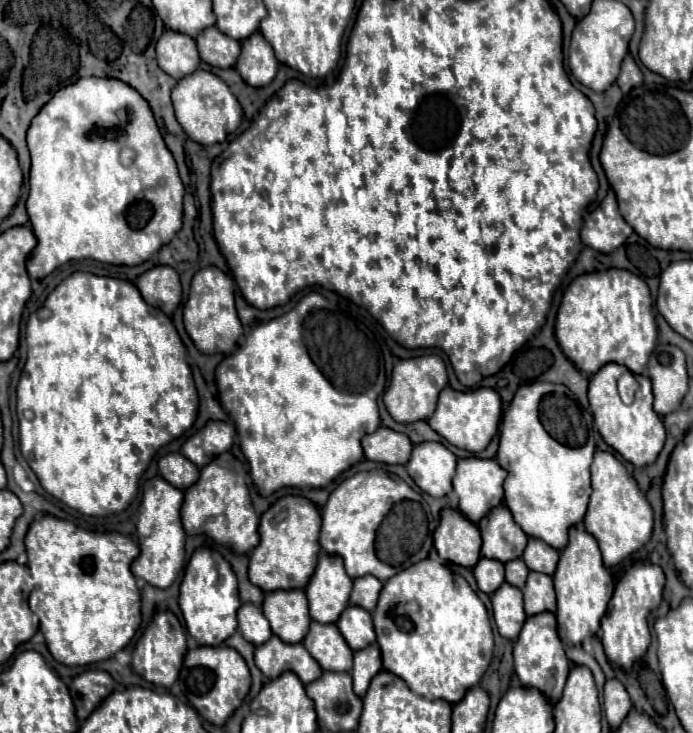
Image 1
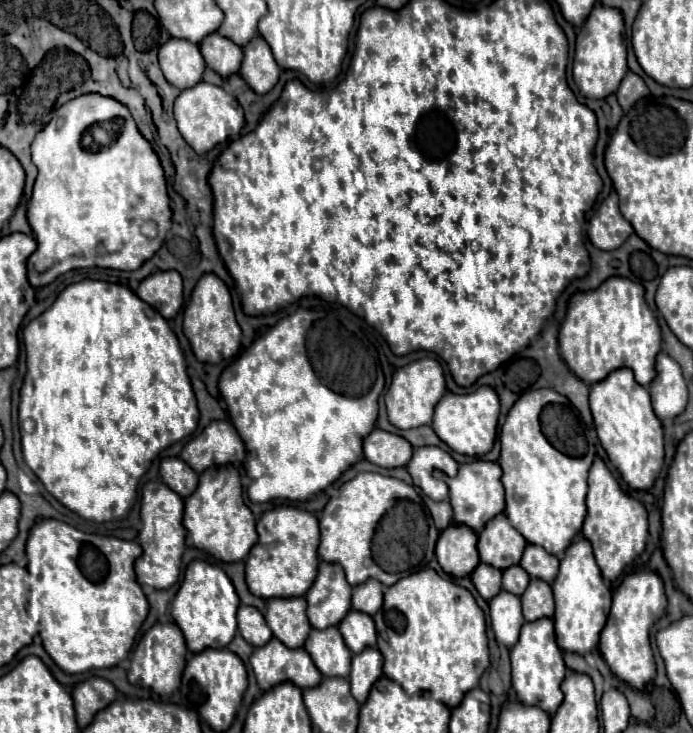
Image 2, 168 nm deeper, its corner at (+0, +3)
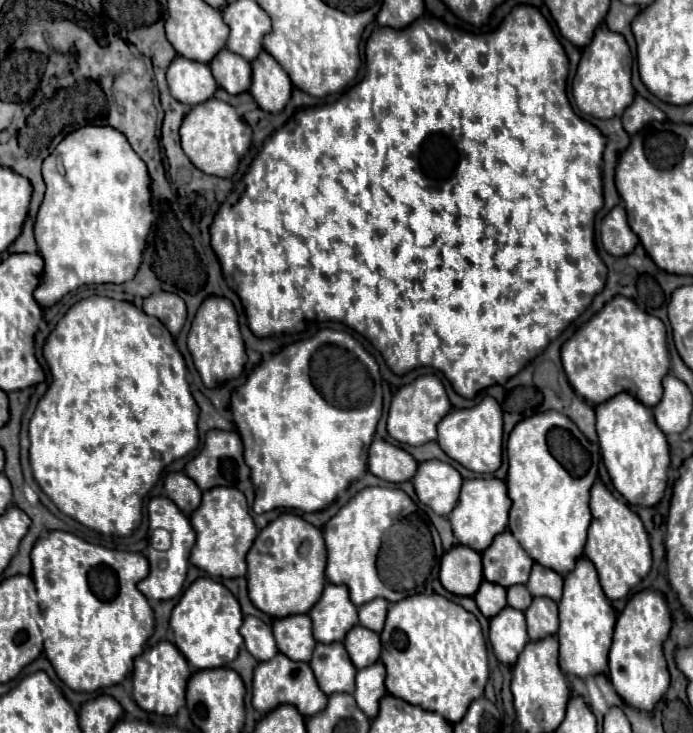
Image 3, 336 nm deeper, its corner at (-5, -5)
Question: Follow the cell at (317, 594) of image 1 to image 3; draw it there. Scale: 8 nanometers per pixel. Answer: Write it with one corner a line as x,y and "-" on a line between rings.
327,583
321,599
309,611
313,621
313,635
319,643
343,641
347,631
359,623
357,607
349,599
349,591
343,585

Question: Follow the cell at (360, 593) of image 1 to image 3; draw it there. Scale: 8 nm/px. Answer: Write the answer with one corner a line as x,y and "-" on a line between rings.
373,599
371,603
365,603
363,607
359,607
359,625
381,633
387,619
387,607
389,603
385,599

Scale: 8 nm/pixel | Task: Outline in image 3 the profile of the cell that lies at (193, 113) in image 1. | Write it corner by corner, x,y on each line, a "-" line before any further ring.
207,99
207,103
199,103
199,107
193,107
185,115
181,125
181,145
199,171
227,179
237,173
239,161
251,145
251,127
243,123
243,119
229,103

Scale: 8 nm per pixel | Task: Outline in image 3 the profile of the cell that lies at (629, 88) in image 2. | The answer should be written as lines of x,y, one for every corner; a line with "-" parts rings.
637,95
635,103
631,103
631,107
627,107
627,111
621,115
621,121
623,121
623,129
629,135
635,135
637,131
641,131
643,125
651,121
665,121
665,113
647,99

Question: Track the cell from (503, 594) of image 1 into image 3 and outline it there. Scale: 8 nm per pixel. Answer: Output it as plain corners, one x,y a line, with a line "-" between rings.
505,607
489,621
489,643
499,663
513,665
523,647
529,643
523,623
523,611

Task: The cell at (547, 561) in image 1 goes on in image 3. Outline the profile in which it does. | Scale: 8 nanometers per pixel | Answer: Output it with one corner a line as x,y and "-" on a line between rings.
535,563
531,577
527,581
527,589
531,591
533,597
549,597
557,603
559,595
563,593
563,577
555,571
545,569
539,563

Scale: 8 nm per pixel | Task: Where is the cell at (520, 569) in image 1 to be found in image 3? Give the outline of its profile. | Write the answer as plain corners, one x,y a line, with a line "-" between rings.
515,585
515,587
509,587
507,589
507,603
509,603
509,607
519,609
519,611
525,611
531,601
533,601
533,597
527,591
525,585

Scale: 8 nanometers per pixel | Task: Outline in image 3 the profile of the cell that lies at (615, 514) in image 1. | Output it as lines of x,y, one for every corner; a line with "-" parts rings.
597,481
591,489
591,515
593,523
589,525
585,557
595,565
607,599
623,599
651,571
651,545
647,531
641,519
623,501
619,501
601,481

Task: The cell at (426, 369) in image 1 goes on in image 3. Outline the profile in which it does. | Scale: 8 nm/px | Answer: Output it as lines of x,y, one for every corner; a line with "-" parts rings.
423,375
411,385
401,387
389,407
387,417
387,431
389,435
399,441
413,447
425,445
429,441
437,441
437,423
451,411
451,403
447,399
443,383
435,375

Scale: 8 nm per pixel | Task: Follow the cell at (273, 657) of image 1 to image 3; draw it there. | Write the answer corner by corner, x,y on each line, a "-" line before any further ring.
279,653
271,661
263,661
255,667
253,673
253,707
261,715
267,715
279,705
293,705
303,717
317,715
327,705
327,695
315,683
315,675
307,663
295,663

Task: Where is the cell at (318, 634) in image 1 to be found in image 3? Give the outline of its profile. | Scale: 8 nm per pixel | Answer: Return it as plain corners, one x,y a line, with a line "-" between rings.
317,643
311,659
317,685
325,695
355,691
355,665
351,663
343,643

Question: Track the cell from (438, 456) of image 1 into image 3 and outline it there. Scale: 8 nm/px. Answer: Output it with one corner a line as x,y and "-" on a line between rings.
431,459
419,463
419,469
413,477
413,487
419,501
431,507
437,515
449,515
459,501
463,477
449,463

